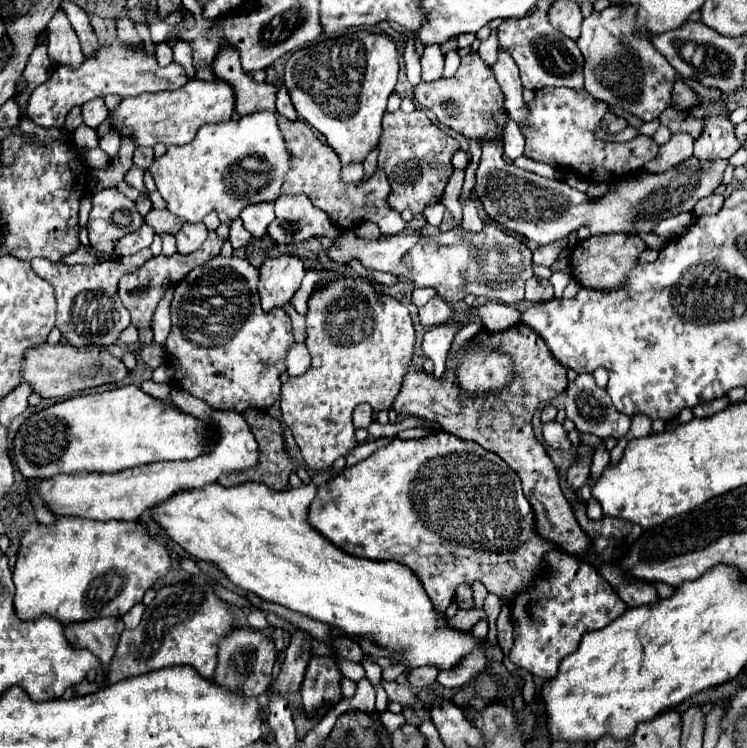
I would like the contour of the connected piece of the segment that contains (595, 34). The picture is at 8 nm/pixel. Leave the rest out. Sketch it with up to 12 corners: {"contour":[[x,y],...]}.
{"contour":[[635,8],[583,20],[585,90],[645,122],[671,104],[675,68]]}

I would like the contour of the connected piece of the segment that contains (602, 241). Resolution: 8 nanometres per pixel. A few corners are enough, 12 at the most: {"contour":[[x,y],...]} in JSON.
{"contour":[[635,234],[581,240],[573,278],[611,290],[625,282],[645,242]]}

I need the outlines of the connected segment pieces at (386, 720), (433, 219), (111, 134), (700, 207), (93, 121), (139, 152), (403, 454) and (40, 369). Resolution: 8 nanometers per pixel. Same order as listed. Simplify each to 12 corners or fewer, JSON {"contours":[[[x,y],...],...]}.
{"contours":[[[385,712],[381,720],[387,730],[407,724],[403,714]],[[441,202],[427,207],[423,215],[427,222],[439,227],[443,221],[445,206]],[[115,128],[99,140],[99,148],[113,158],[121,142]],[[711,194],[699,200],[693,214],[707,216],[719,212],[723,196]],[[103,98],[83,104],[83,120],[97,128],[107,116]],[[135,148],[133,164],[147,170],[153,164],[151,148]],[[449,432],[319,486],[309,524],[511,602],[543,556],[519,476]],[[65,340],[25,354],[41,398],[121,382],[125,364],[101,346]]]}

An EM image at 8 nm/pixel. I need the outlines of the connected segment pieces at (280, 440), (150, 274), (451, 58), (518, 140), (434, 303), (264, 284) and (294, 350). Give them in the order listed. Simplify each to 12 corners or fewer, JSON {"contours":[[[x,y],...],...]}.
{"contours":[[[251,408],[243,418],[259,444],[259,464],[221,486],[263,482],[285,490],[293,458],[285,448],[283,426],[265,410]],[[209,232],[191,254],[157,256],[119,282],[139,342],[151,344],[151,318],[163,292],[219,254]],[[457,48],[445,54],[445,78],[459,68]],[[507,118],[503,148],[507,158],[519,158],[525,148],[519,126]],[[439,296],[419,308],[419,322],[431,328],[453,318]],[[297,256],[267,258],[257,290],[263,312],[291,302],[305,276]],[[295,342],[287,354],[287,374],[301,376],[311,366],[305,344]]]}

